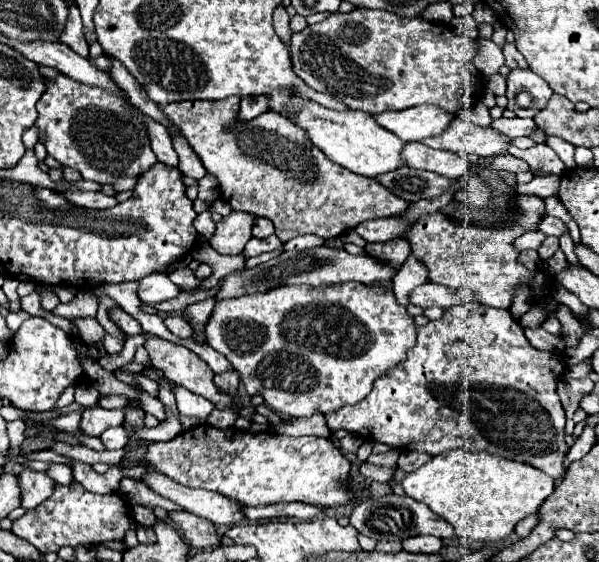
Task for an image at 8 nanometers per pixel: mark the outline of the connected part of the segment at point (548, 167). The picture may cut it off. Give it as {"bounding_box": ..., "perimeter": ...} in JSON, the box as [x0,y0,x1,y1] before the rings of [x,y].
{"bounding_box":[508,144,566,176],"perimeter":[[[536,144],[536,146],[528,148],[528,150],[518,150],[516,146],[510,146],[508,152],[512,156],[522,158],[524,162],[528,162],[530,168],[534,172],[540,172],[540,174],[556,174],[556,176],[560,176],[566,170],[566,166],[558,158],[558,154],[552,148],[548,148],[546,144]]]}

